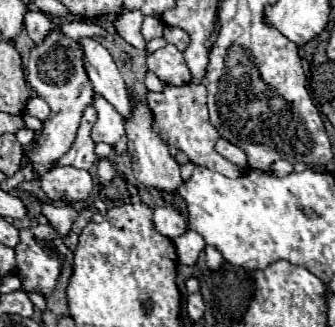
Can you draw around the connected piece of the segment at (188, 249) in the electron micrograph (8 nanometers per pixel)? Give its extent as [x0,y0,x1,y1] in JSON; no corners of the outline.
[174,230,206,266]

